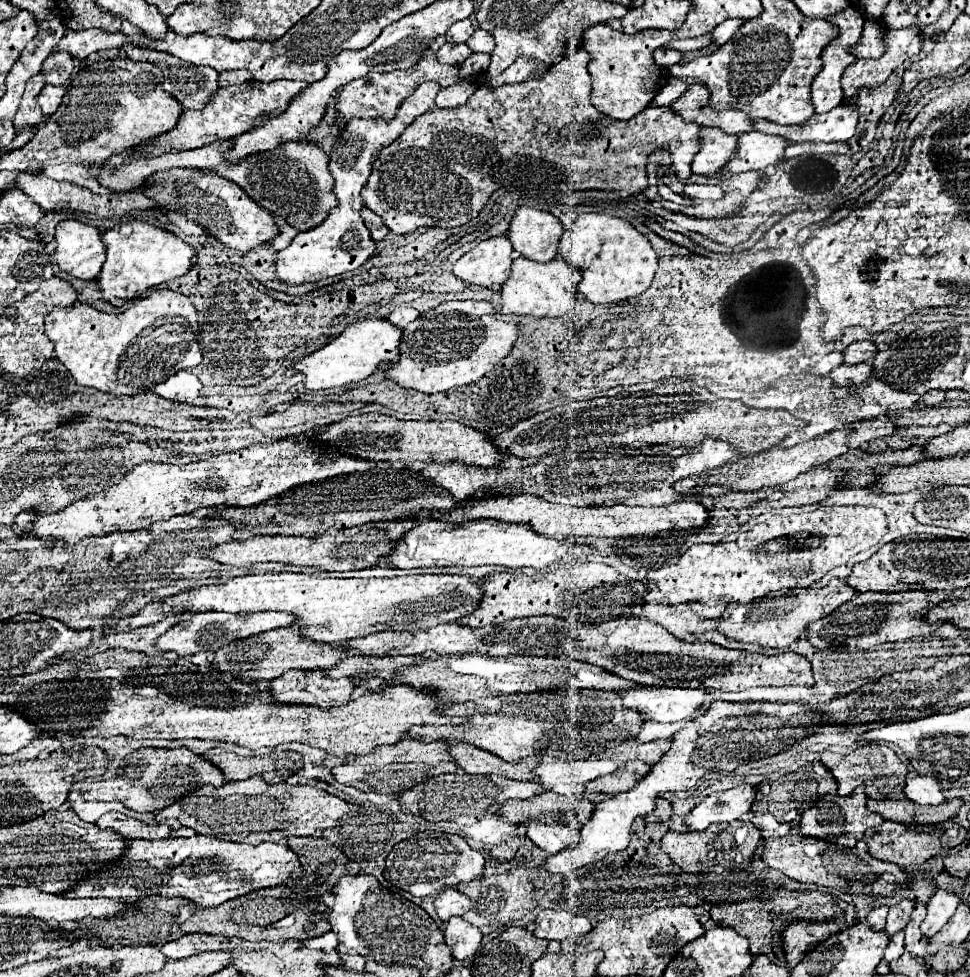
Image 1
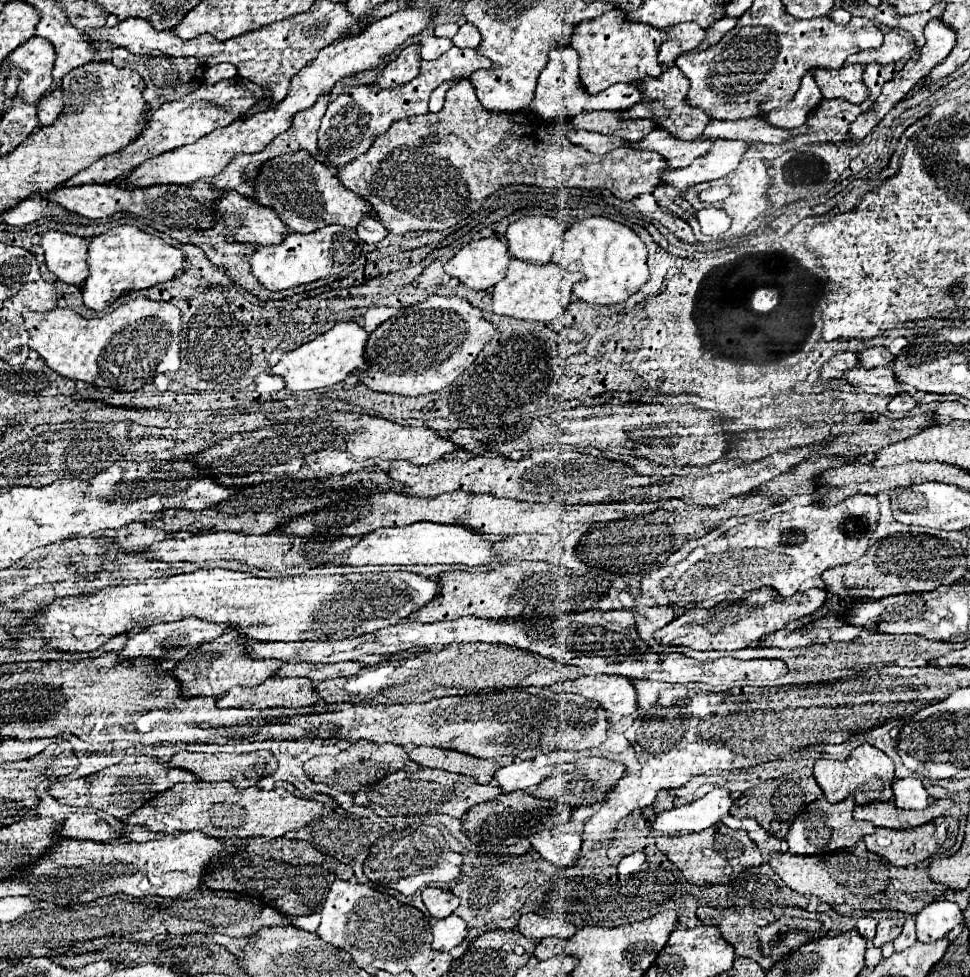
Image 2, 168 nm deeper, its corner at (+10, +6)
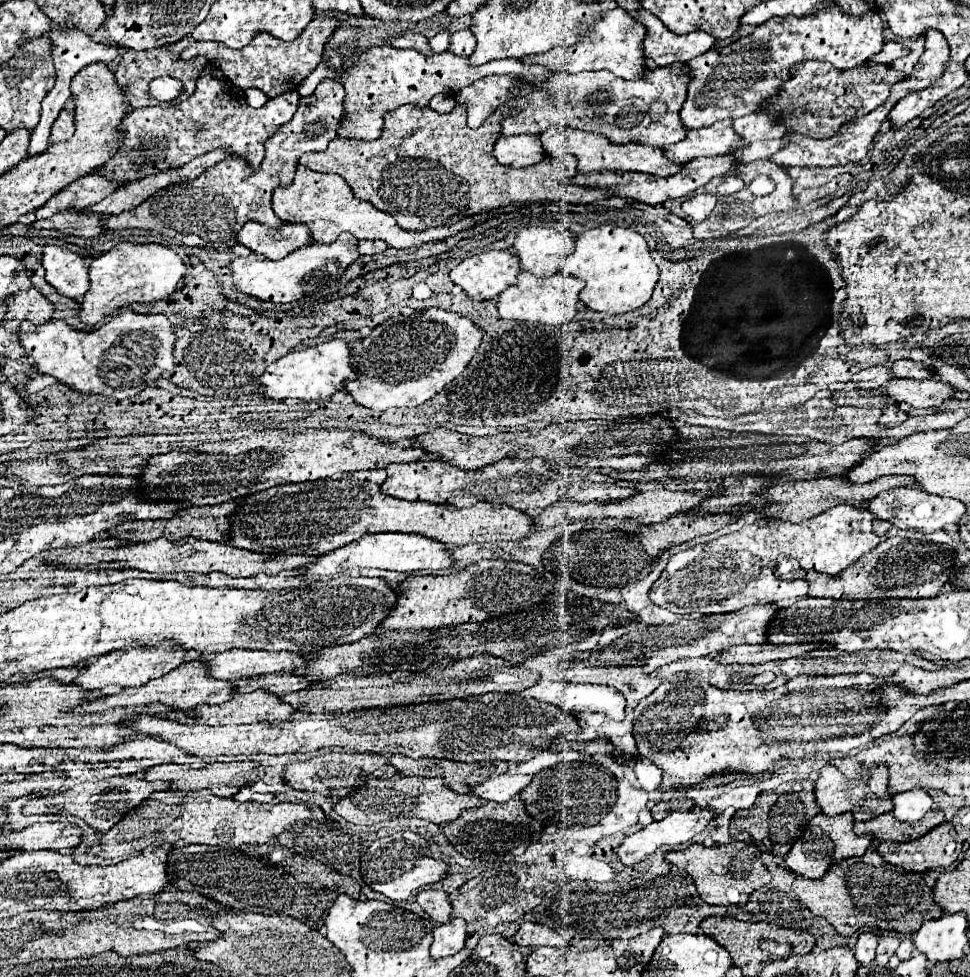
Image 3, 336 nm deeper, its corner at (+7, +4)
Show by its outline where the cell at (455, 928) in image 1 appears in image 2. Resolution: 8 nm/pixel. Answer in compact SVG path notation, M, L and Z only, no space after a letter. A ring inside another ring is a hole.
M452 914L444 920L438 920L432 926L432 934L434 934L432 948L440 952L448 952L466 938L466 922L456 914Z

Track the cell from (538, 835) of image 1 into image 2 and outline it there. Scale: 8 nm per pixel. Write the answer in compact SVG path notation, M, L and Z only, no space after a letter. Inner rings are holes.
M578 832L560 834L554 838L534 838L532 848L540 852L540 856L558 866L576 866L578 852L582 846L582 836Z

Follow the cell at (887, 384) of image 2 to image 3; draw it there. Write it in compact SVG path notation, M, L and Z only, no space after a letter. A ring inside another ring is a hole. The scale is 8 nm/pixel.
M891 378L887 386L883 386L881 390L885 392L885 396L893 398L897 404L905 402L915 408L939 406L941 402L953 398L953 390L949 390L949 386L933 378L925 378L925 380Z

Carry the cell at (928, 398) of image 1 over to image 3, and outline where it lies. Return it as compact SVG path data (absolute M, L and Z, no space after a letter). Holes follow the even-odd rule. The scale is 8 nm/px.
M891 404L891 406L887 406L883 411L880 416L879 423L886 427L892 427L903 423L905 418L907 418L907 414L905 414L905 412L901 412L897 404Z

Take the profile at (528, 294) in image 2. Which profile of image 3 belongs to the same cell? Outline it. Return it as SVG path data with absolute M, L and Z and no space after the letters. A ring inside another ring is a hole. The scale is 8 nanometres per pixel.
M519 272L517 284L505 288L497 298L499 316L505 320L523 320L523 322L539 322L539 324L565 324L571 322L577 314L579 292L585 286L583 280L569 274L553 274L551 278L537 278L531 272Z

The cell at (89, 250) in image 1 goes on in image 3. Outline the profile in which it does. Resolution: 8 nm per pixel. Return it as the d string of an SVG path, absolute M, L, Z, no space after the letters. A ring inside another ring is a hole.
M45 244L43 246L45 280L67 298L81 298L89 288L87 260L67 248Z

